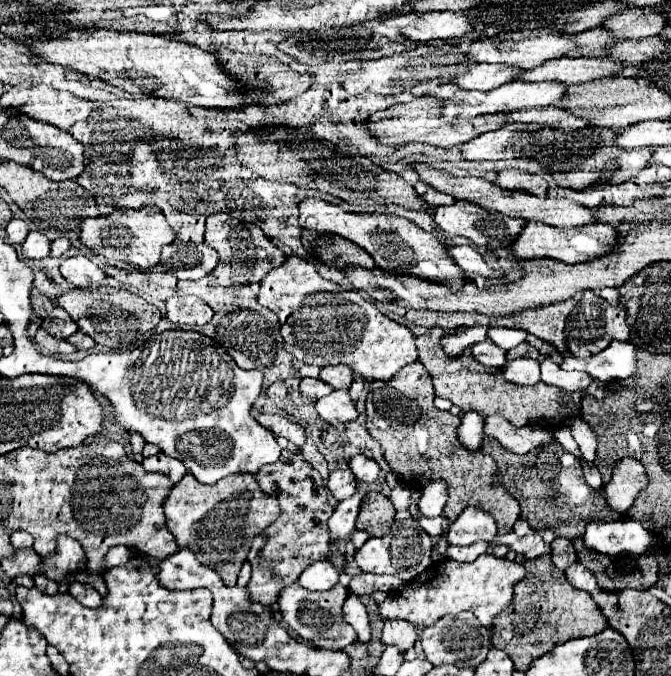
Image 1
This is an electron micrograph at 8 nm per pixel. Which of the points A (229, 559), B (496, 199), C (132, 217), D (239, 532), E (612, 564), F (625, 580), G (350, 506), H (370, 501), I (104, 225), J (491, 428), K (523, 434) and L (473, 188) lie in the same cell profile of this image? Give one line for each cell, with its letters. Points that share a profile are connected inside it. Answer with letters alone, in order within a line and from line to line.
A D
B L
C I
E F
G
H
J K

